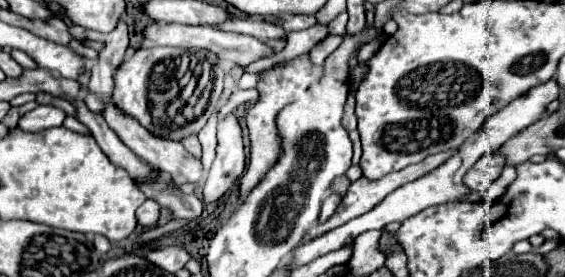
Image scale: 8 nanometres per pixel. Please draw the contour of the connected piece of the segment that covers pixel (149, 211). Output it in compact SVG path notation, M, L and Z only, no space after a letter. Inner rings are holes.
M145 201L139 209L137 209L137 221L143 225L143 227L153 227L153 225L157 225L157 221L159 221L159 213L161 209L157 207L157 203L153 203L153 201Z

